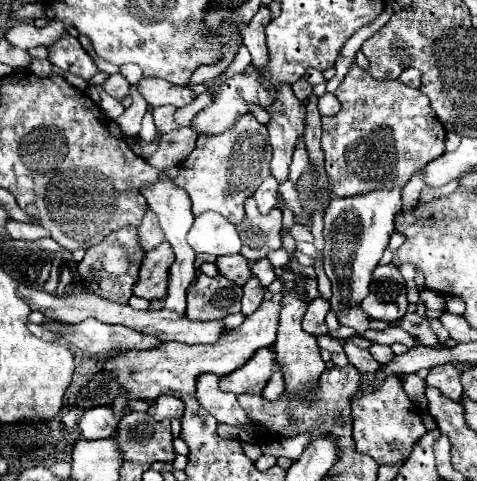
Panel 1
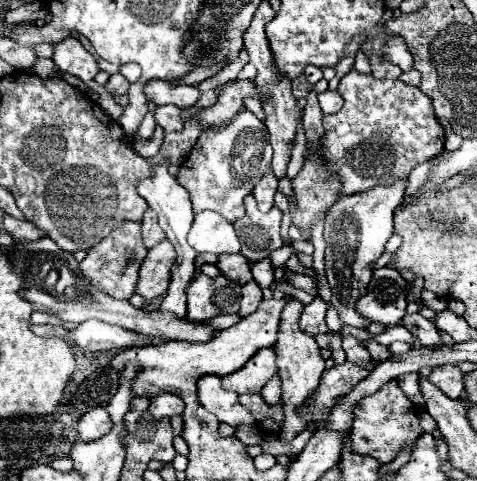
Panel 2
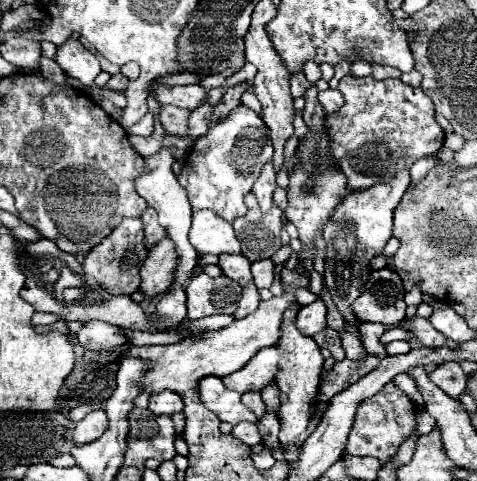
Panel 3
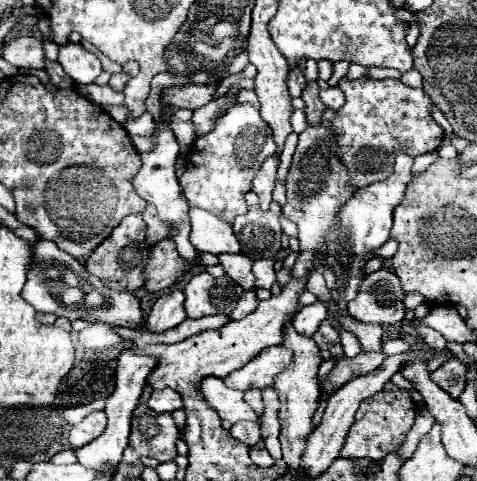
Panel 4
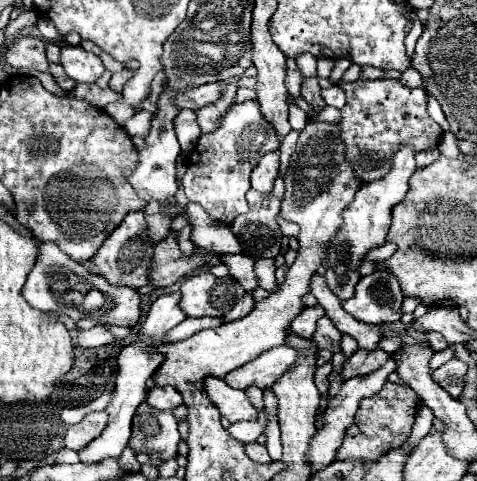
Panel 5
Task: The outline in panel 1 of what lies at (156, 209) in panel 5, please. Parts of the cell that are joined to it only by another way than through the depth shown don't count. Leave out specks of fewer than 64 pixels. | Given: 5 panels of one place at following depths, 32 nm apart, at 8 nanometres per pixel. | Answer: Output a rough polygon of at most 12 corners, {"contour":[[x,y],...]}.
{"contour":[[152,210],[138,228],[140,248],[150,252],[166,240]]}

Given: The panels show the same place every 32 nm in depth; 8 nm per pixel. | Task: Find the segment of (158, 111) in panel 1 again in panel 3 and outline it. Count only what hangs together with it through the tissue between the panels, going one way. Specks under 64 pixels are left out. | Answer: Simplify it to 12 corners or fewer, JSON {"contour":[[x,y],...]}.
{"contour":[[162,106],[158,120],[168,134],[184,134],[188,110]]}

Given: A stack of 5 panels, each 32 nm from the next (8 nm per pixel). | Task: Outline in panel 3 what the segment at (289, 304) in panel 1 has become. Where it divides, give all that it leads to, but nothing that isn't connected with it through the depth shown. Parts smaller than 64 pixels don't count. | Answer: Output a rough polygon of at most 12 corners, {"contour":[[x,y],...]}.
{"contour":[[302,306],[280,326],[280,426],[288,464],[308,428],[324,358],[296,328]]}

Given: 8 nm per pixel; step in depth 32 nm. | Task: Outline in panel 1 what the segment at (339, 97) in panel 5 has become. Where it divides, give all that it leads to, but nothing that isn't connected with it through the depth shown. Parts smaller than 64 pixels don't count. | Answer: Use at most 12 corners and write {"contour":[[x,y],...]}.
{"contour":[[334,94],[318,98],[318,110],[322,116],[332,116],[340,110]]}

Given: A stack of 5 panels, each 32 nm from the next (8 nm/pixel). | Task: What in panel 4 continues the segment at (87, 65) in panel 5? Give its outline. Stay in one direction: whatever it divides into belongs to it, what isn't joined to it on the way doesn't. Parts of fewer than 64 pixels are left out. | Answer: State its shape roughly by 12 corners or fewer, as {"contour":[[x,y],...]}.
{"contour":[[82,44],[60,46],[58,62],[80,84],[102,72],[100,60]]}

